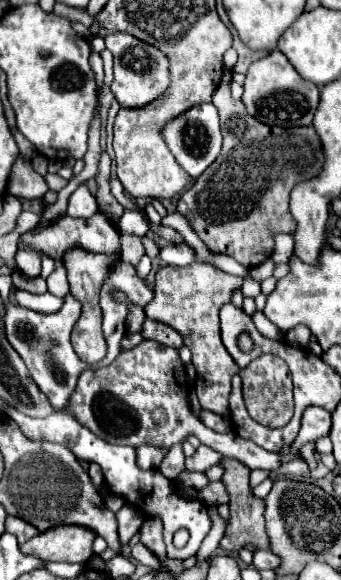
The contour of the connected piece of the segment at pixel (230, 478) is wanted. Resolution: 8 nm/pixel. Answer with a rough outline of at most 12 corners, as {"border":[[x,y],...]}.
{"border":[[232,458],[222,482],[230,520],[220,548],[268,548],[264,500],[252,496],[250,468]]}

